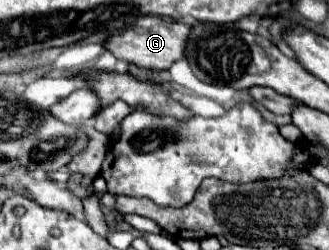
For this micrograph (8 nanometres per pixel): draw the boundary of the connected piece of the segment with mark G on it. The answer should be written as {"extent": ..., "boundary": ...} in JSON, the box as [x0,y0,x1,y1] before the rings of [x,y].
{"extent":[103,17,191,71],"boundary":[[[141,17],[137,19],[131,27],[111,35],[103,47],[107,51],[111,51],[117,59],[133,63],[137,67],[143,69],[153,69],[153,71],[163,71],[169,69],[171,63],[183,59],[183,51],[185,51],[185,41],[189,35],[191,27],[183,25],[183,23],[175,23],[175,21],[167,21],[161,17]]]}

